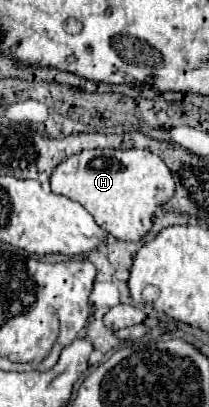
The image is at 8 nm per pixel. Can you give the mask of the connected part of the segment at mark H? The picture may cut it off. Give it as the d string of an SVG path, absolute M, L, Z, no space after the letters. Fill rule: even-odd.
M93 149L81 151L67 161L63 161L51 175L51 191L57 195L65 195L77 203L81 203L103 227L109 235L121 241L141 241L153 227L155 211L165 205L175 193L173 171L165 165L165 161L145 149Z

